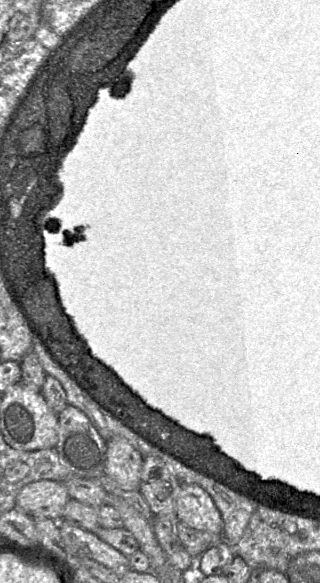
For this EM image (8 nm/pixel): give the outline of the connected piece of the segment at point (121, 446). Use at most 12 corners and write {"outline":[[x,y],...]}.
{"outline":[[128,440],[106,442],[105,475],[138,491],[143,457]]}

